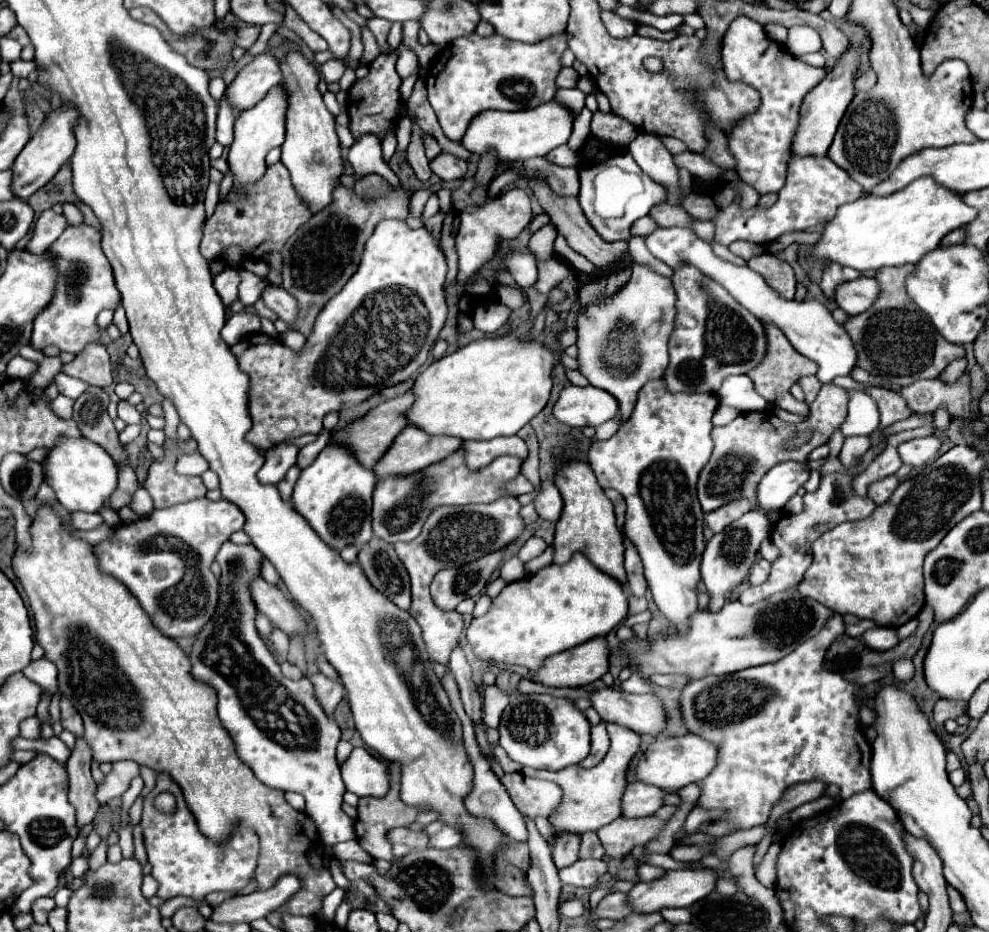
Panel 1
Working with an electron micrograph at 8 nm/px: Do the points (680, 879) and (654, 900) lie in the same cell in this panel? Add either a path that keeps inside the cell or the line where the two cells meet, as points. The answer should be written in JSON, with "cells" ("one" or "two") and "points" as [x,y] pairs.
{"cells":"one","points":[[667,889]]}

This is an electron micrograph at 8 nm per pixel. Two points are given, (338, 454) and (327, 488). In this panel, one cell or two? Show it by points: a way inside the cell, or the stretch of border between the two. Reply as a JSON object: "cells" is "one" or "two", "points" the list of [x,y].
{"cells":"one","points":[[325,486]]}

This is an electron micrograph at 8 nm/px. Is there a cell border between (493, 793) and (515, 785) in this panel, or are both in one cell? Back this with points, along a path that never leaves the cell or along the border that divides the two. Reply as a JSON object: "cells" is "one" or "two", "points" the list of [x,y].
{"cells":"two","points":[[500,778],[501,786],[503,786],[503,788],[508,792],[509,798],[512,799],[513,806],[516,806],[516,809],[525,818]]}

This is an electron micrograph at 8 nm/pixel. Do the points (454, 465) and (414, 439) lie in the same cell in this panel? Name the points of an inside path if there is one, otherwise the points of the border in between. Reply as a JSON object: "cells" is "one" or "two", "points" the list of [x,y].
{"cells":"two","points":[[396,475],[409,475],[411,472],[420,471],[424,467],[439,463],[442,459],[447,459],[448,455],[451,455],[456,449],[463,448]]}

